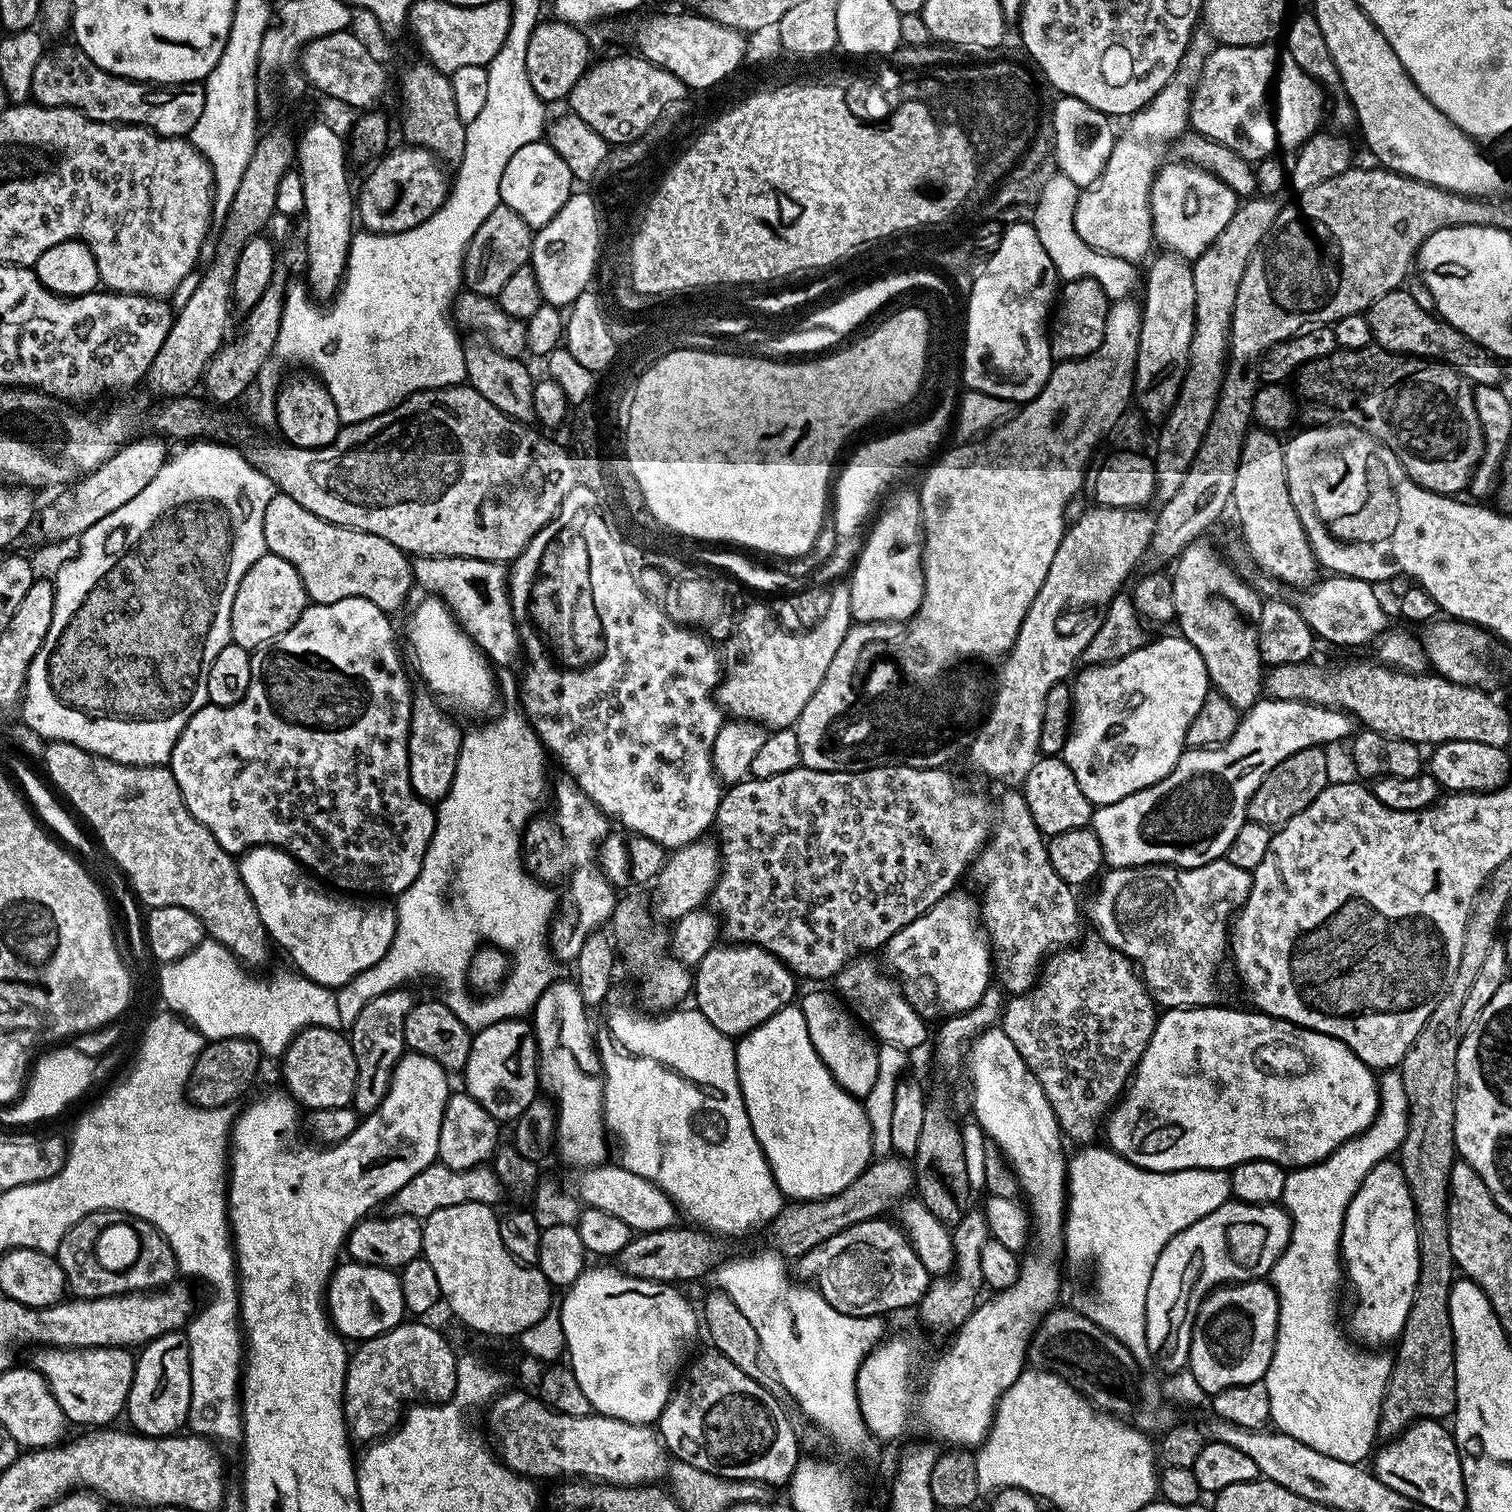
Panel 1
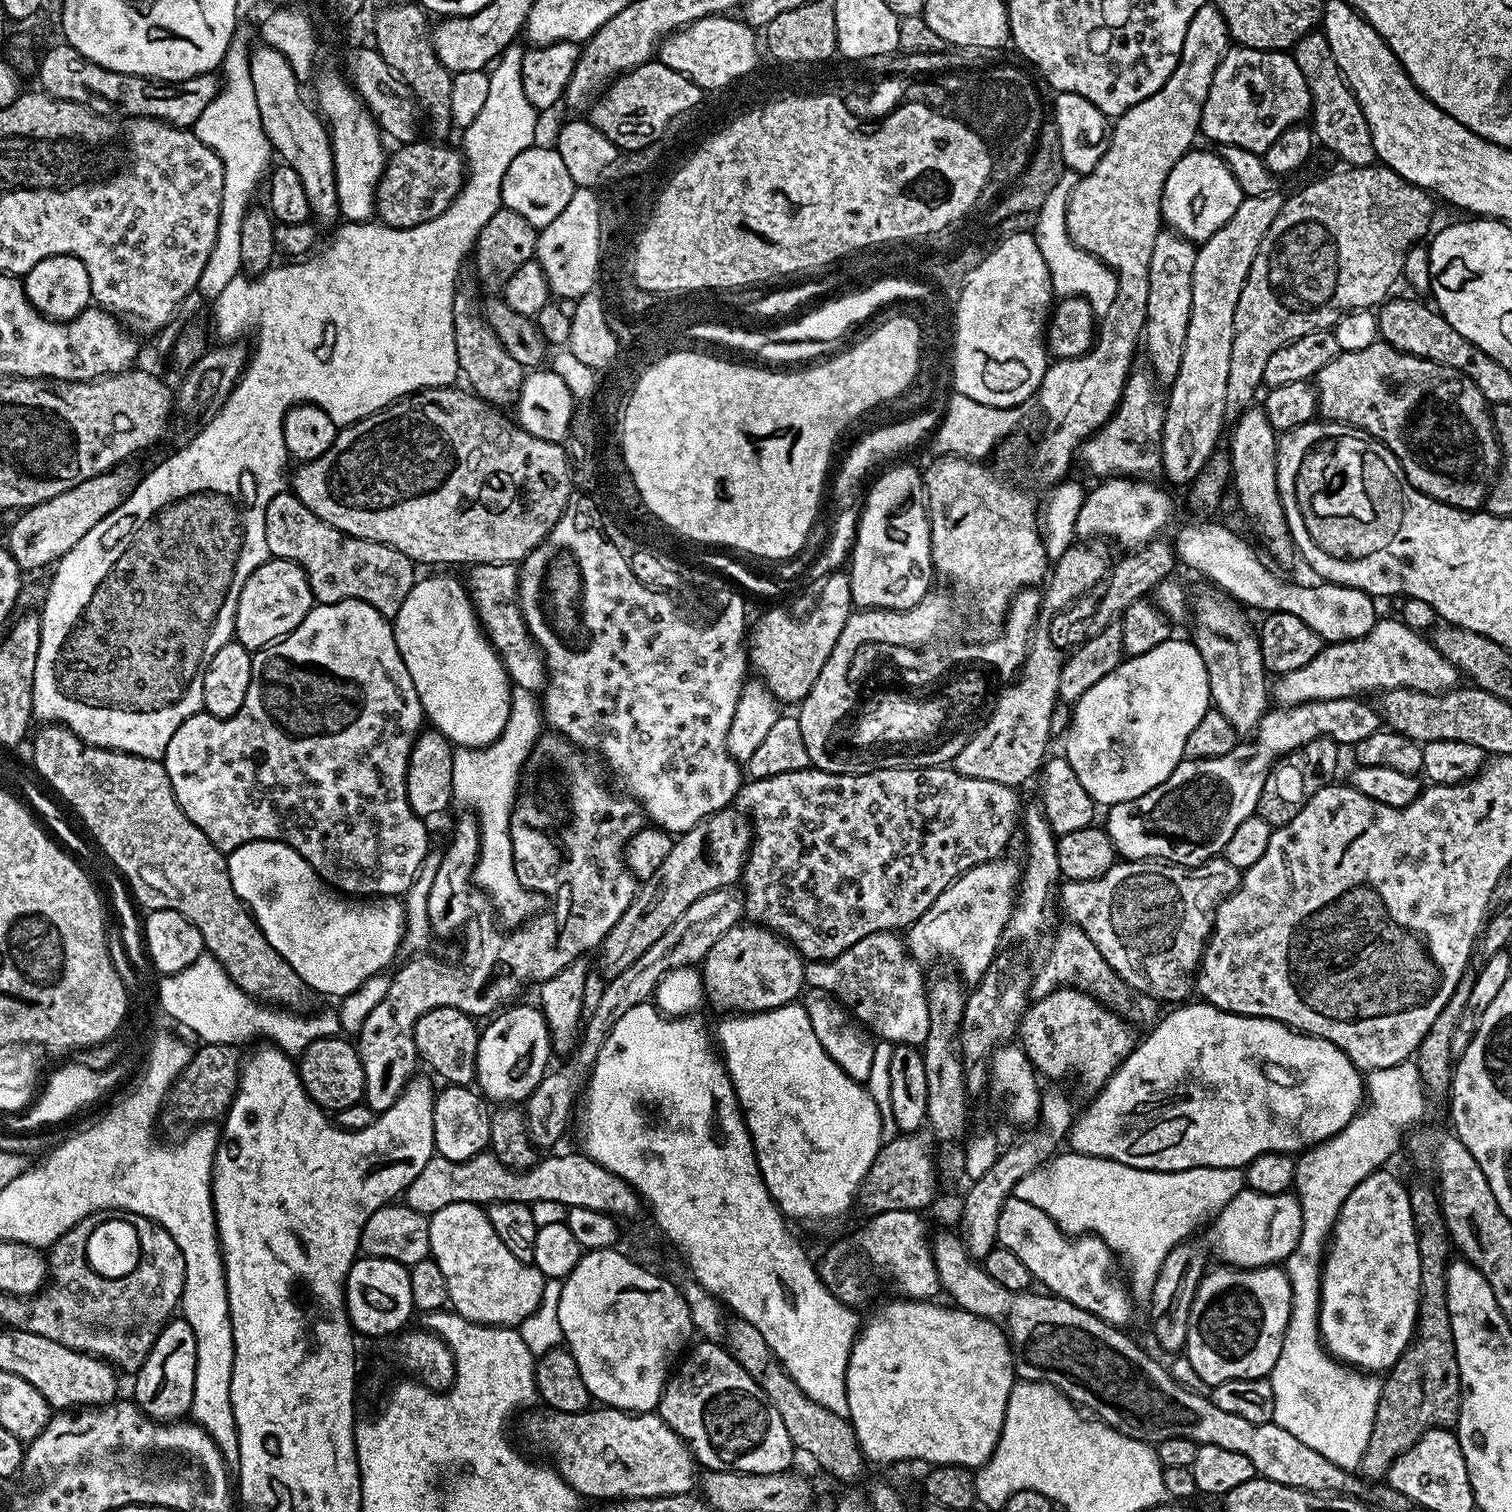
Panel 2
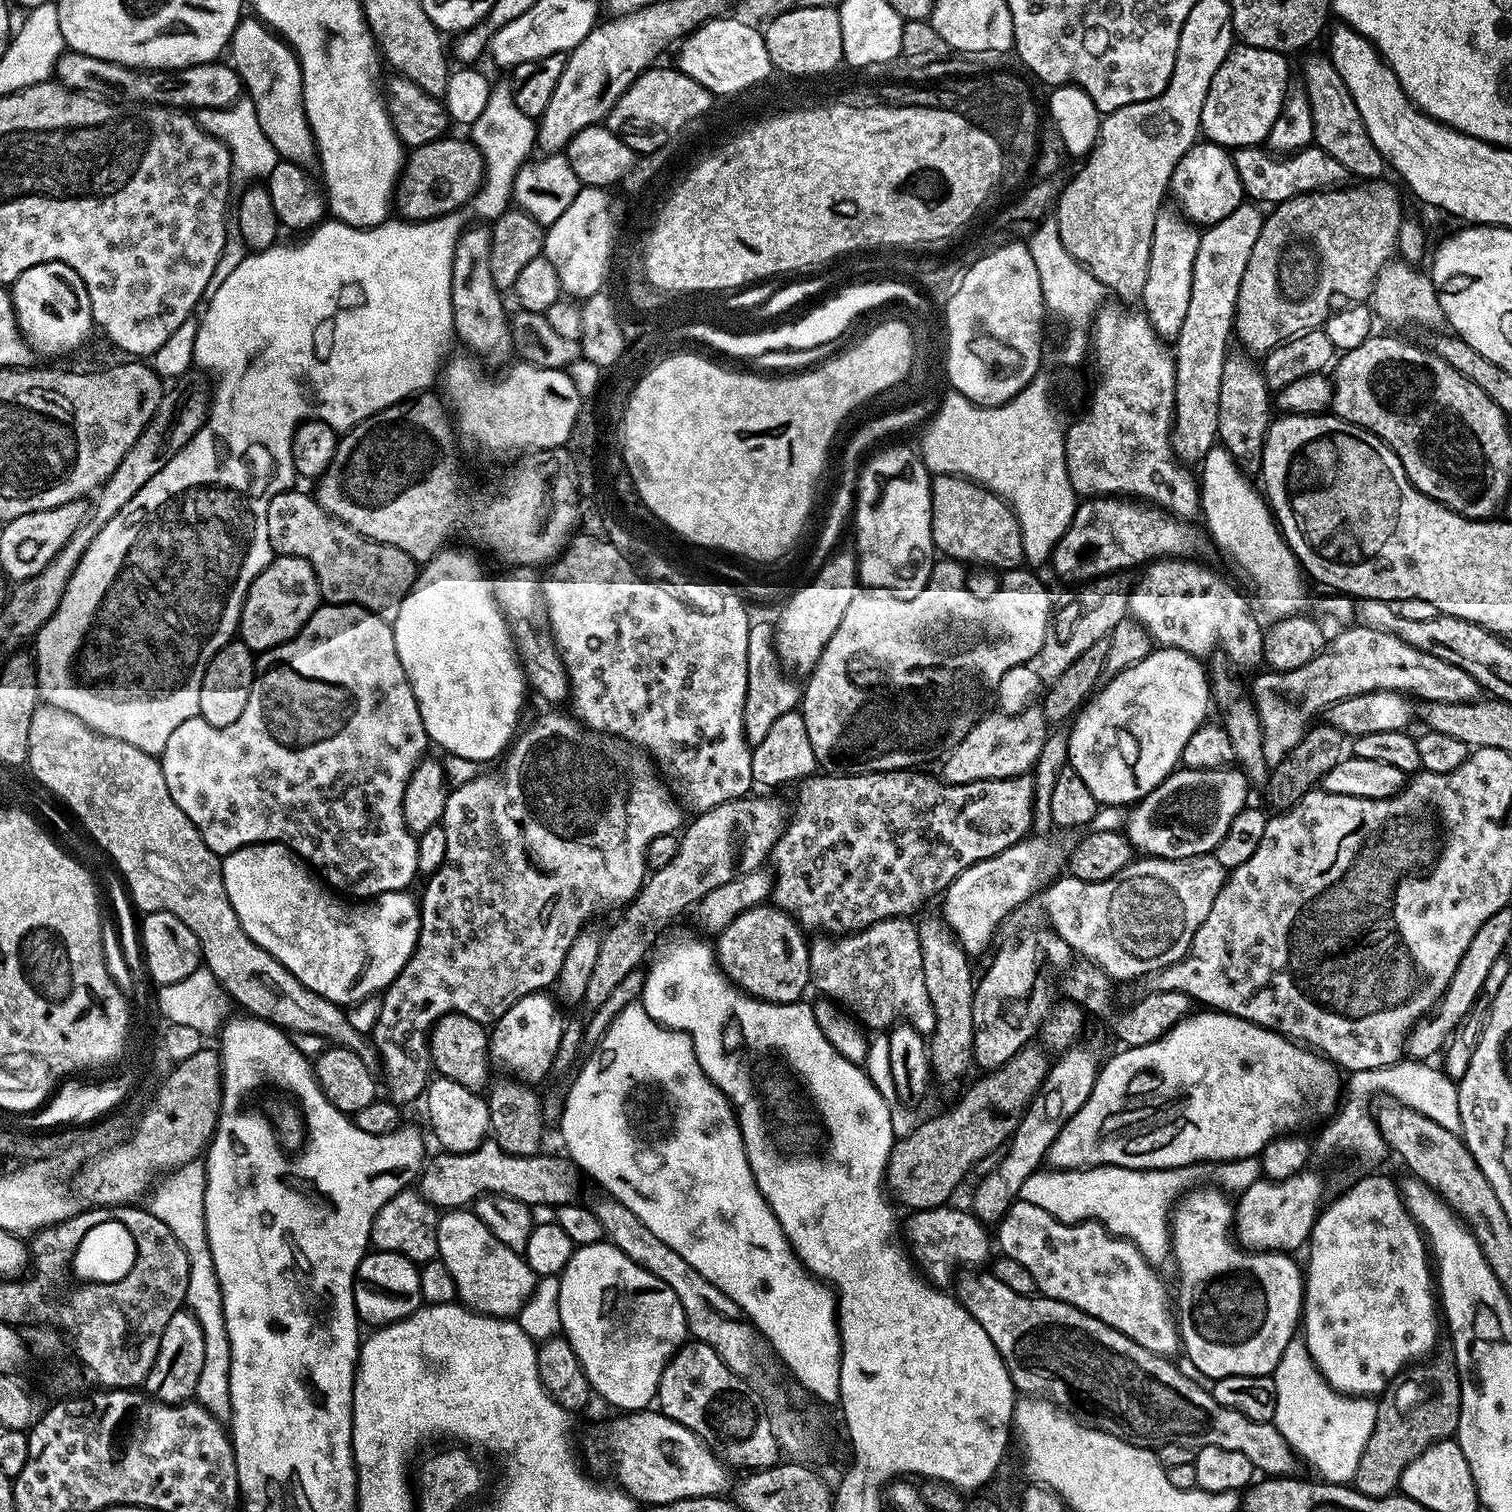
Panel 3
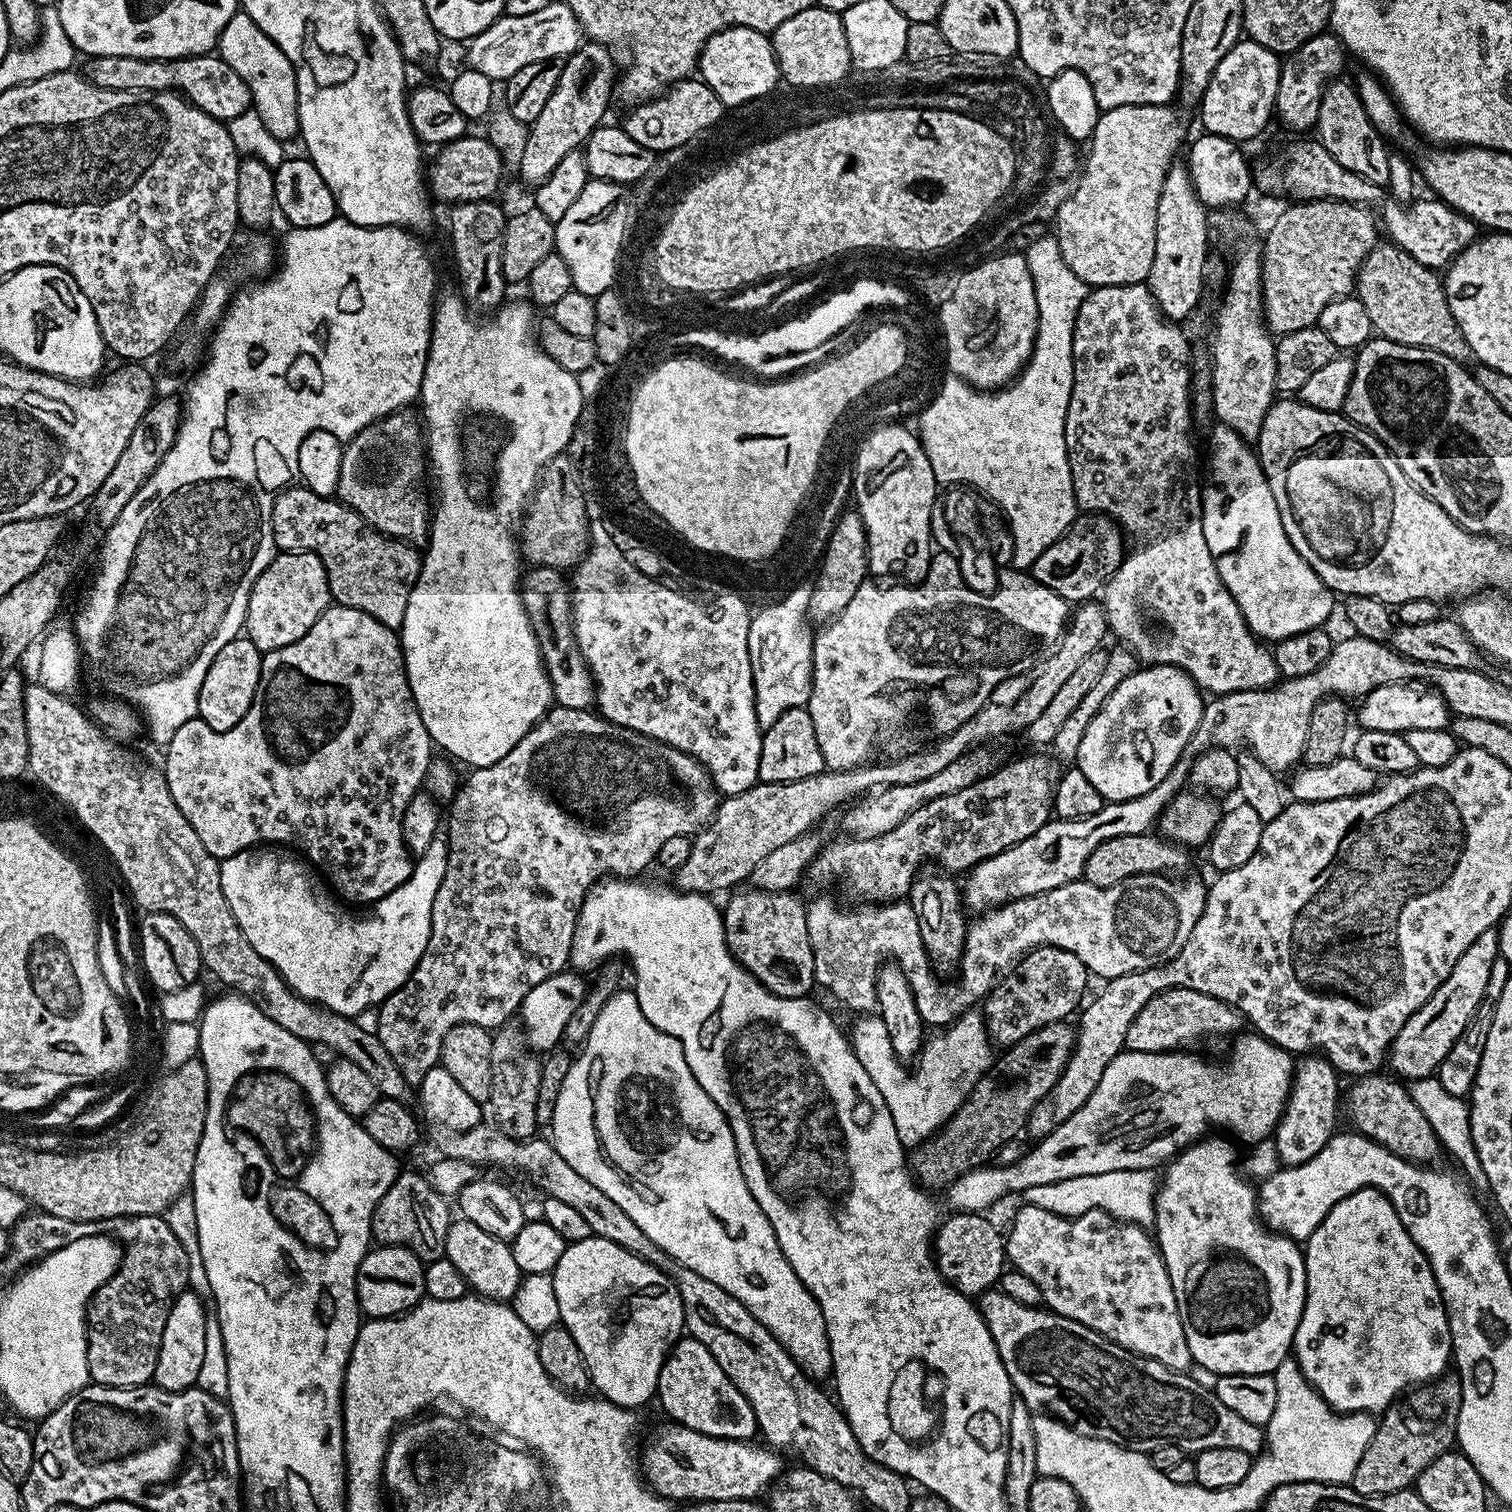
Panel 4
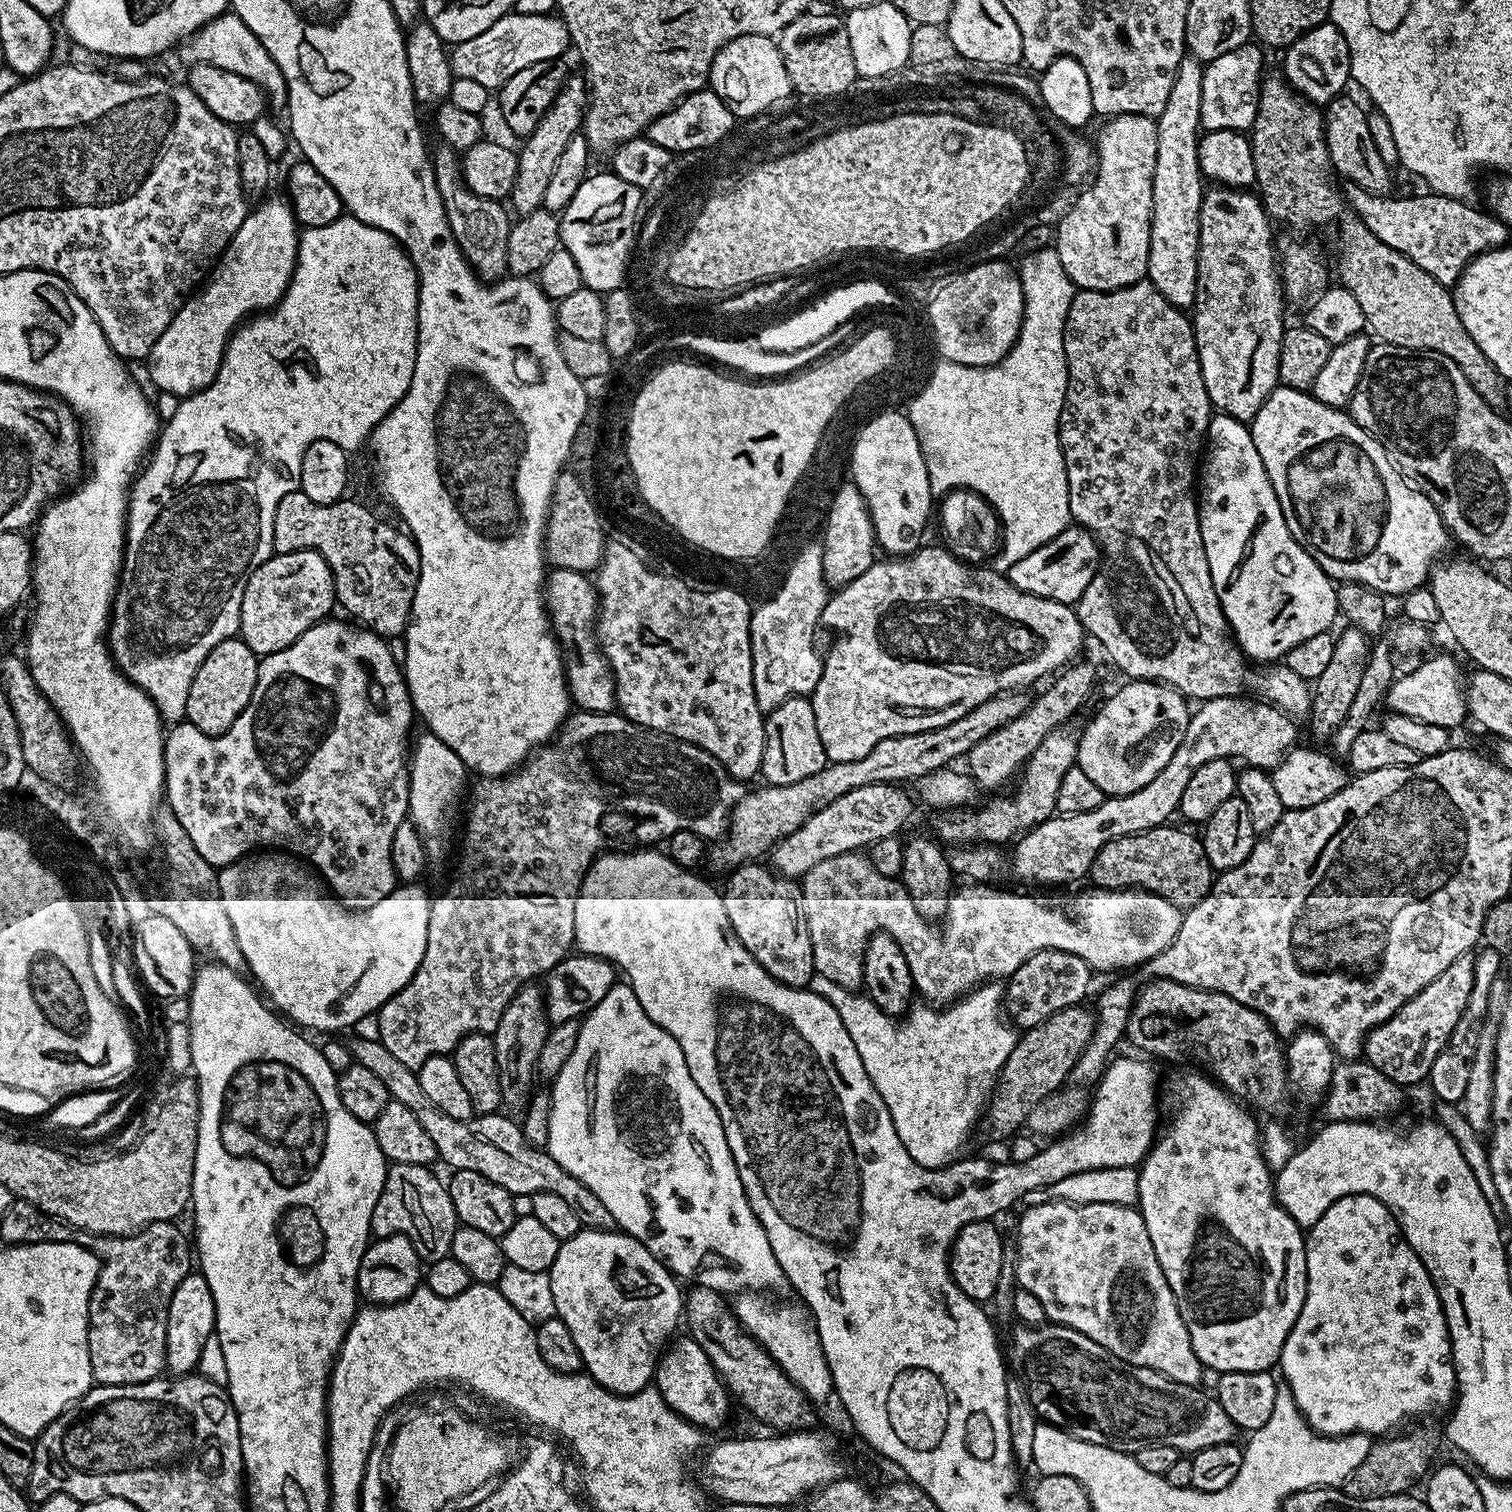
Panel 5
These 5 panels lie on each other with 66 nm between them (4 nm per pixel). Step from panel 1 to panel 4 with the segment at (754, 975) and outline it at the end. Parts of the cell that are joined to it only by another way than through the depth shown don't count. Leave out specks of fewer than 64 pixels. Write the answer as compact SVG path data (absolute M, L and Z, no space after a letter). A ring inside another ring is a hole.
M751 886L731 893L728 905L723 905L724 941L732 956L748 973L758 981L766 990L782 998L807 997L811 988L816 984L814 974L814 950L810 946L808 933L808 909L805 901L800 901L791 891L765 892L760 888Z

